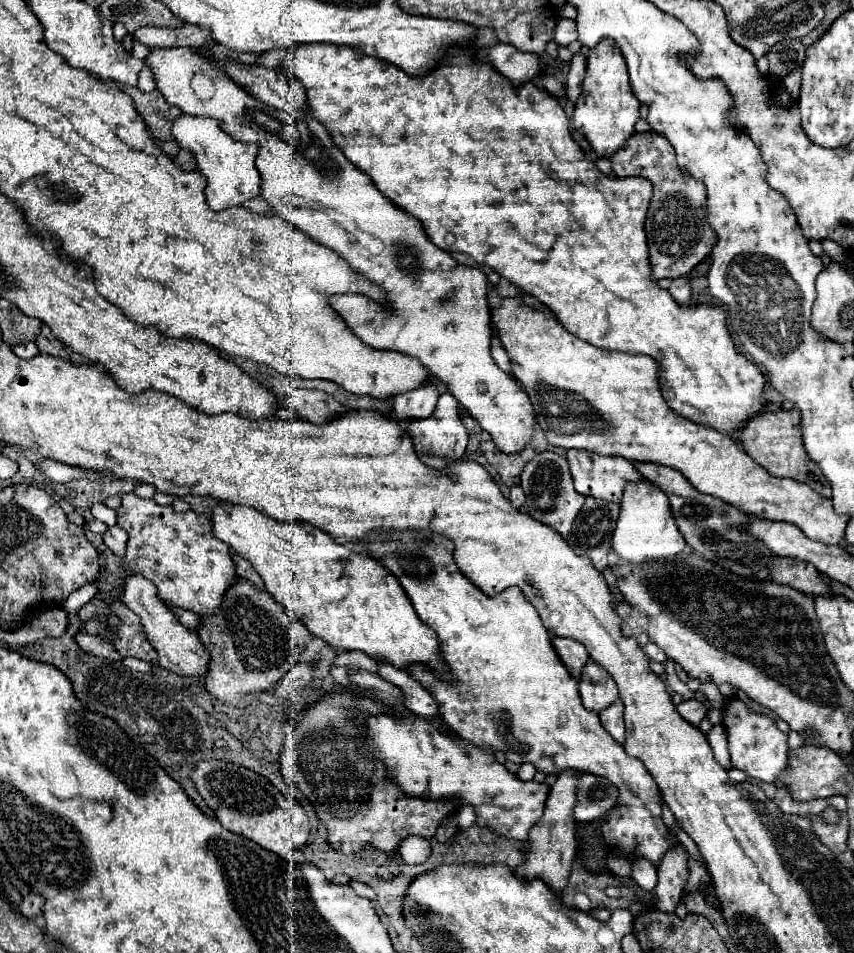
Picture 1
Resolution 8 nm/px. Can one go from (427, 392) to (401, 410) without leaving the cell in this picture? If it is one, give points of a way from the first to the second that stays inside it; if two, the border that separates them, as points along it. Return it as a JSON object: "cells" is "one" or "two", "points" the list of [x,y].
{"cells":"one","points":[[406,410]]}

